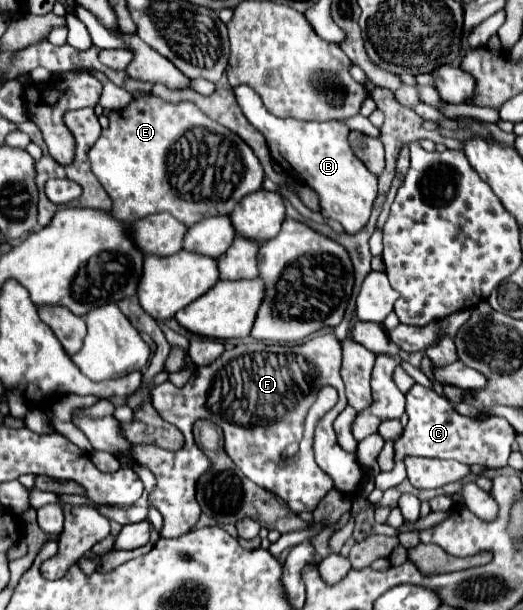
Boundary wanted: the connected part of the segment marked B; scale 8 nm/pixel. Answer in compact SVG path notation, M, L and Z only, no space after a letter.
M248 85L234 89L238 105L246 119L264 135L272 159L294 181L302 181L320 195L320 213L338 221L346 233L358 233L370 219L372 203L378 195L378 177L352 153L348 145L348 127L340 121L298 121L280 119L264 109L262 99Z

